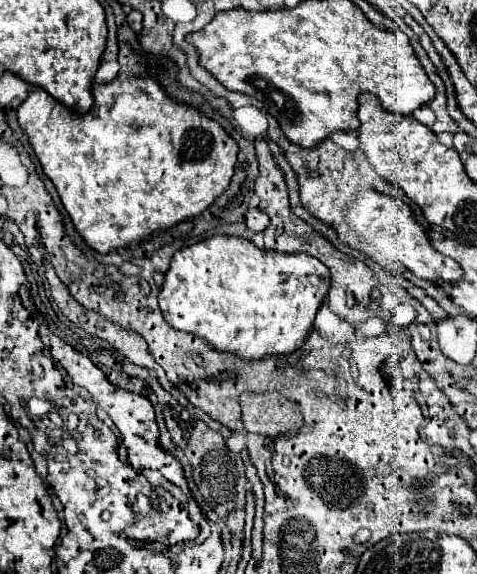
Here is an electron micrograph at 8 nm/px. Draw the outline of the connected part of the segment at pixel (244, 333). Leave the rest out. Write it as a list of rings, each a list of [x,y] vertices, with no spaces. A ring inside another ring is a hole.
[[[211,236],[203,242],[197,242],[197,244],[191,244],[187,248],[181,248],[173,260],[171,260],[171,268],[169,272],[165,274],[165,282],[163,282],[163,290],[159,292],[159,308],[163,312],[163,318],[169,326],[181,330],[181,332],[189,332],[189,334],[195,334],[199,336],[201,340],[205,340],[213,350],[217,352],[229,352],[229,354],[235,354],[243,360],[263,360],[265,356],[289,356],[293,352],[297,352],[311,326],[313,326],[313,320],[315,320],[315,314],[317,310],[321,308],[321,304],[325,302],[327,294],[329,294],[329,288],[331,288],[331,272],[329,268],[319,262],[317,258],[313,256],[307,256],[307,254],[281,254],[281,252],[265,252],[265,250],[259,250],[255,248],[249,240],[243,240],[243,238],[235,238],[235,236]]]

